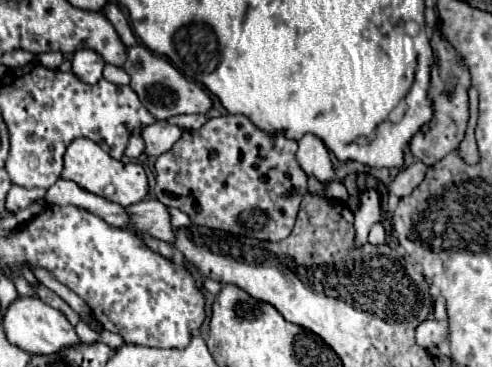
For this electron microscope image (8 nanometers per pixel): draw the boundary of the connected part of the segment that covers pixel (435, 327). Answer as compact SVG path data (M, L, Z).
M427 319L417 327L417 343L425 349L429 349L429 345L441 347L447 335L449 335L449 327L437 319Z

